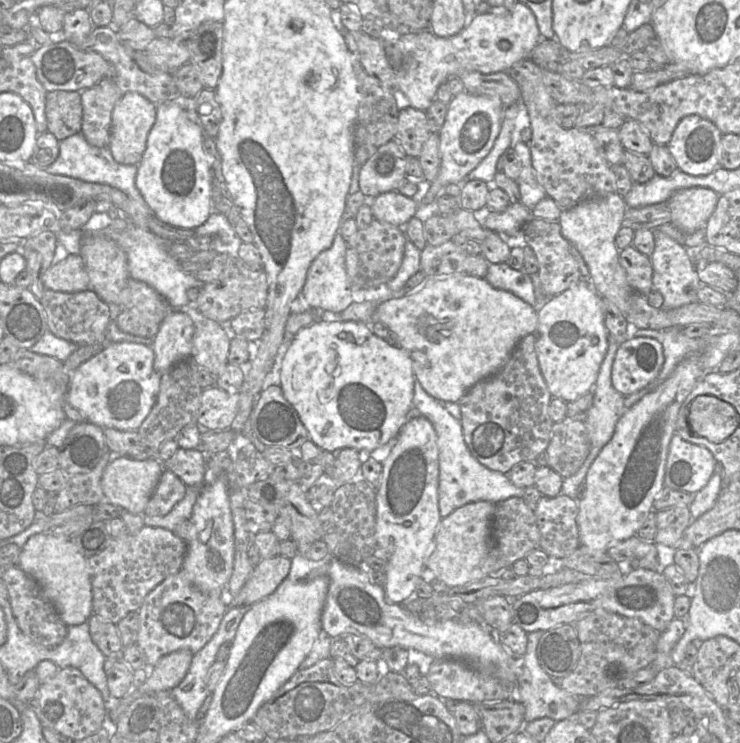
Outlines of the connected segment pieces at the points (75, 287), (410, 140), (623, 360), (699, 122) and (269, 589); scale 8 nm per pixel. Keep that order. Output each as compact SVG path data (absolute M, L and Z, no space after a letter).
M70 254L45 272L46 289L61 292L79 292L90 289L89 276L80 254Z
M410 105L399 109L395 140L407 156L418 158L430 134L425 111Z
M634 337L621 343L615 354L611 382L623 396L646 387L664 363L662 344L652 337Z
M698 115L683 117L667 144L677 168L692 176L712 173L722 154L721 131Z
M281 555L262 559L231 606L251 606L268 597L288 578L290 568L291 559Z

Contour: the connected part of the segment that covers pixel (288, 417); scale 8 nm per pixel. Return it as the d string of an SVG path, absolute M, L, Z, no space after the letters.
M277 385L261 390L250 421L256 437L267 446L292 450L309 440L308 431L298 413Z

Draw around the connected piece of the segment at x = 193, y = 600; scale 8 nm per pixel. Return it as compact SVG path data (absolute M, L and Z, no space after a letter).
M183 570L167 577L145 597L138 610L140 629L137 645L145 655L147 668L154 667L163 656L180 649L197 653L215 634L227 609L225 597L213 597L202 592L192 584Z

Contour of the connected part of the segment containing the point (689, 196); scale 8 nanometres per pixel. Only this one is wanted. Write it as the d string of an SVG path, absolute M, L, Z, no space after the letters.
M702 187L676 191L667 201L671 223L685 233L704 228L716 207L718 196L713 190Z

